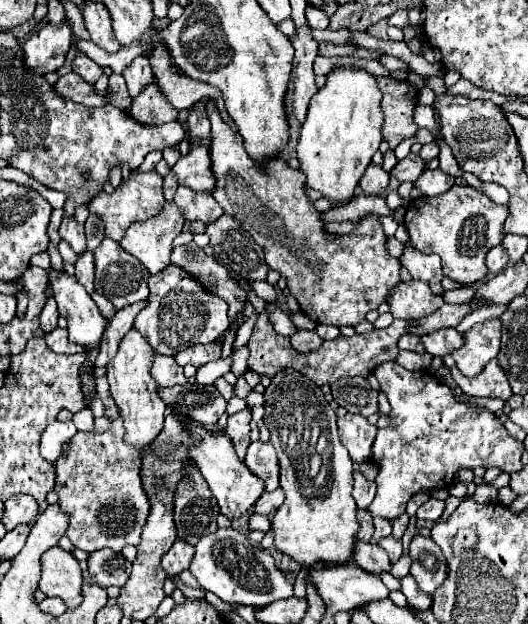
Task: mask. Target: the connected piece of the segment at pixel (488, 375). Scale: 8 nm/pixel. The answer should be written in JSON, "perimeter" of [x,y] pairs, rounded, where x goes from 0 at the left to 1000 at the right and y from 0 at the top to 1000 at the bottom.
{"perimeter":[[[930,575],[930,582],[922,582],[922,588],[903,604],[881,604],[866,588],[854,588],[850,595],[858,611],[877,623],[877,630],[892,636],[968,636],[964,611],[956,604],[956,595],[945,588],[941,575]]]}

